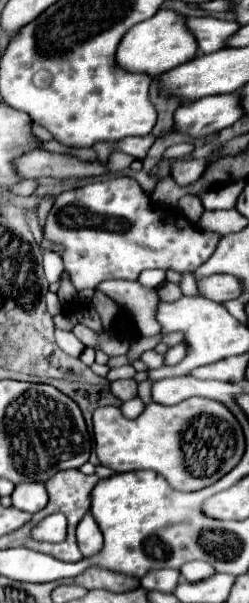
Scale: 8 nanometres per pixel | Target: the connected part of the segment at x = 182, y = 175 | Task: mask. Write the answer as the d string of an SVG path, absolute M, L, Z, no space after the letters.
M186 158L186 160L172 160L172 178L180 184L192 184L196 182L204 170L206 170L208 162L206 160L196 160L196 158Z

